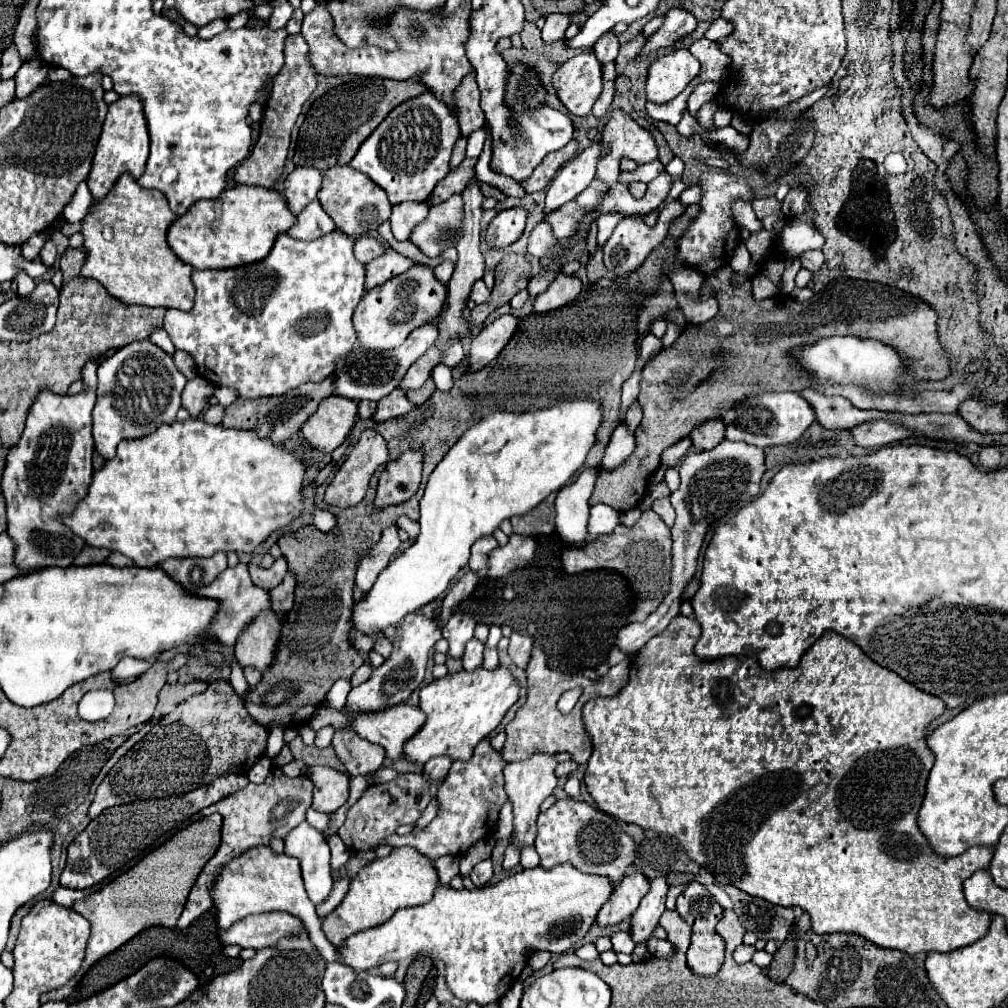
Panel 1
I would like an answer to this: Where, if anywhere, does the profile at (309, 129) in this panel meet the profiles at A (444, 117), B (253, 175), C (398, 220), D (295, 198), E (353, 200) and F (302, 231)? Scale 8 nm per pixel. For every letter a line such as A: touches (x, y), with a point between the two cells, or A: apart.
A: touches (383, 120)
B: touches (310, 94)
C: apart
D: touches (310, 166)
E: touches (336, 164)
F: apart

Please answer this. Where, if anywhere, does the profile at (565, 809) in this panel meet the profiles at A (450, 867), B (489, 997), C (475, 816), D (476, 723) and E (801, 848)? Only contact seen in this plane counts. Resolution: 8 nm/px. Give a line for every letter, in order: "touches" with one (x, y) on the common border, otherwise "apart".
A: apart
B: touches (579, 870)
C: apart
D: apart
E: touches (606, 813)

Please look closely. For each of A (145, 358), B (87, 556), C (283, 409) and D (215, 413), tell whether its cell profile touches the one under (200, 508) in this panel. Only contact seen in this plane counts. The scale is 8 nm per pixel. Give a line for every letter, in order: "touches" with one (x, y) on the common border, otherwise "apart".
A: touches (139, 437)
B: touches (98, 547)
C: touches (253, 431)
D: touches (208, 422)

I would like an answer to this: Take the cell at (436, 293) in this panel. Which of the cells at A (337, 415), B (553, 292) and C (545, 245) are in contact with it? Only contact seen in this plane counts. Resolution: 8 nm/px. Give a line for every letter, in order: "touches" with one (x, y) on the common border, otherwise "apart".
A: apart
B: apart
C: apart

